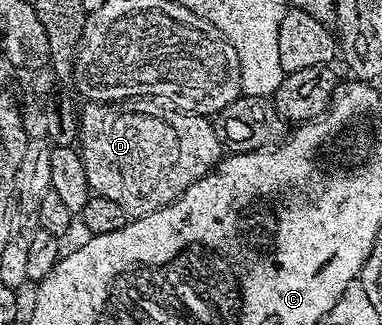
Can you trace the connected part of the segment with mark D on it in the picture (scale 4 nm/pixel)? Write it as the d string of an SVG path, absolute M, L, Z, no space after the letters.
M158 102L83 103L77 143L91 193L112 198L130 218L147 216L171 204L223 159L222 137L210 123L205 116L171 110Z

